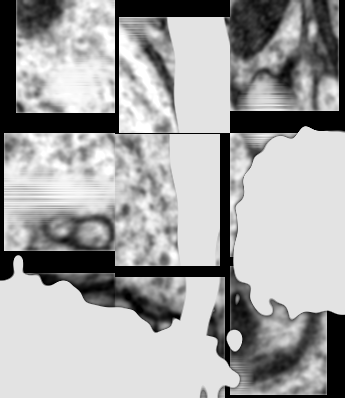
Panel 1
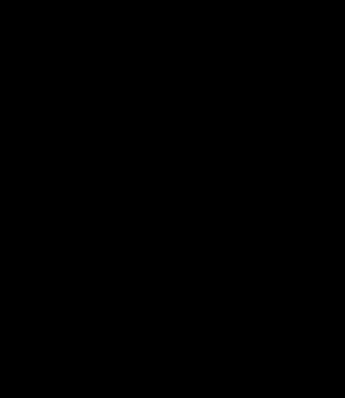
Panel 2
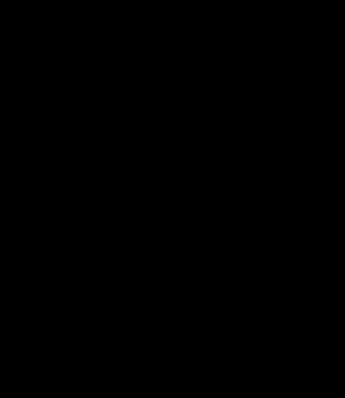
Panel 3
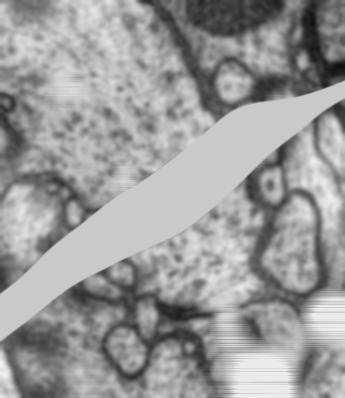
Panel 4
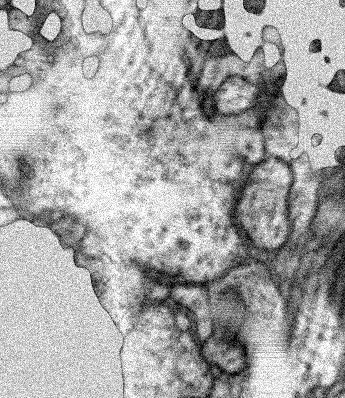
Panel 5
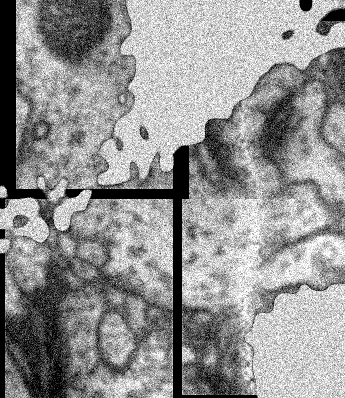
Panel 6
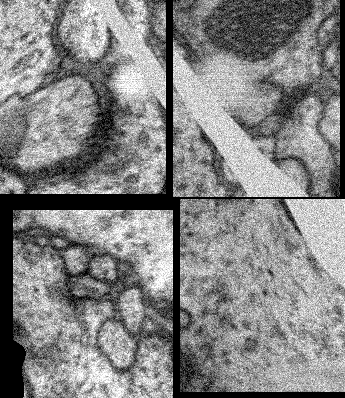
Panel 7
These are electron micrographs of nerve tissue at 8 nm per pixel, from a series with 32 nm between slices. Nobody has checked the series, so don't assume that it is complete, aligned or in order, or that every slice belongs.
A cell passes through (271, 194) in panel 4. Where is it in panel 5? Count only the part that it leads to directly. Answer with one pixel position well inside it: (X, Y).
(249, 143)

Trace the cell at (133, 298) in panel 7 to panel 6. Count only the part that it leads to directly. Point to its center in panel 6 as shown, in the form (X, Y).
(136, 306)

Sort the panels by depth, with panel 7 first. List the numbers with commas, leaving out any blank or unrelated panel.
7, 4, 5, 1, 6

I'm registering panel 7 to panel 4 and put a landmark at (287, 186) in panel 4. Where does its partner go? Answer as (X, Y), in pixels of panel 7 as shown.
(278, 153)

